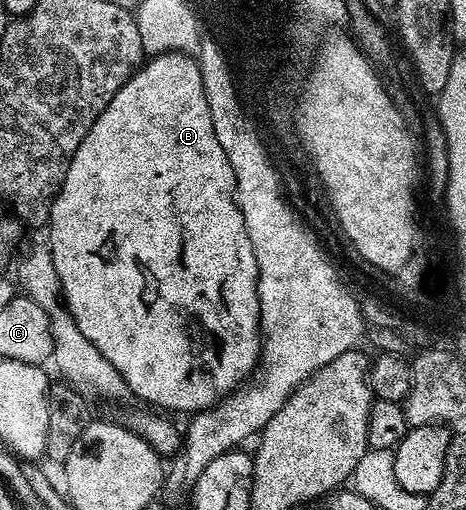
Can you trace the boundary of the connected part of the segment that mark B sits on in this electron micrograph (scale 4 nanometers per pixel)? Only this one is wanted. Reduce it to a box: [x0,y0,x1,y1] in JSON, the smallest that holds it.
[47,53,261,416]

